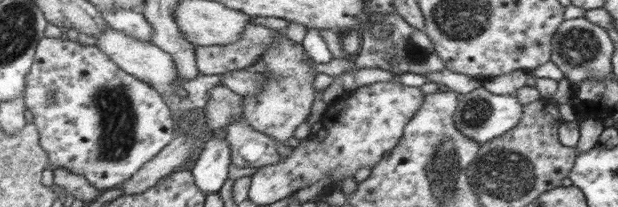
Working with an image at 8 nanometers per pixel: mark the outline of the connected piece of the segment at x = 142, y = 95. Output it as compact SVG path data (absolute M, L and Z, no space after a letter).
M45 37L40 41L37 52L35 53L35 60L27 78L27 87L24 95L27 109L33 113L35 124L39 130L41 144L48 152L50 167L60 166L69 169L73 174L86 176L86 179L91 181L94 187L102 190L114 188L118 183L126 183L144 165L156 159L159 153L178 136L175 115L170 111L170 107L164 103L164 97L159 90L151 83L140 81L140 78L126 73L124 69L116 65L115 61L97 45L86 46L81 45L77 41Z

